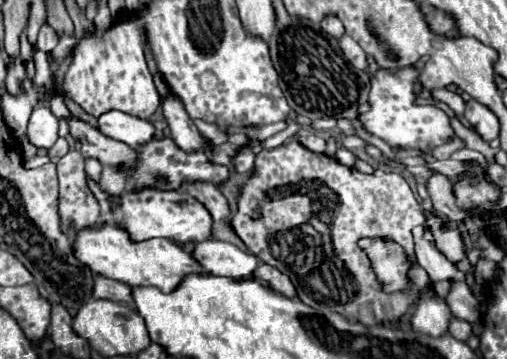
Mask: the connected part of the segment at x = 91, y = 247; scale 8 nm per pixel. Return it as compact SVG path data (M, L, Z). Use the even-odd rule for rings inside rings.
M114 223L104 225L92 225L86 229L80 229L72 241L74 257L88 265L94 273L104 273L104 277L112 277L116 281L122 281L126 285L152 285L158 287L164 293L170 293L180 285L180 277L184 273L200 273L202 267L192 261L192 255L182 251L176 243L170 239L146 239L140 243L134 243L126 229L116 227Z

